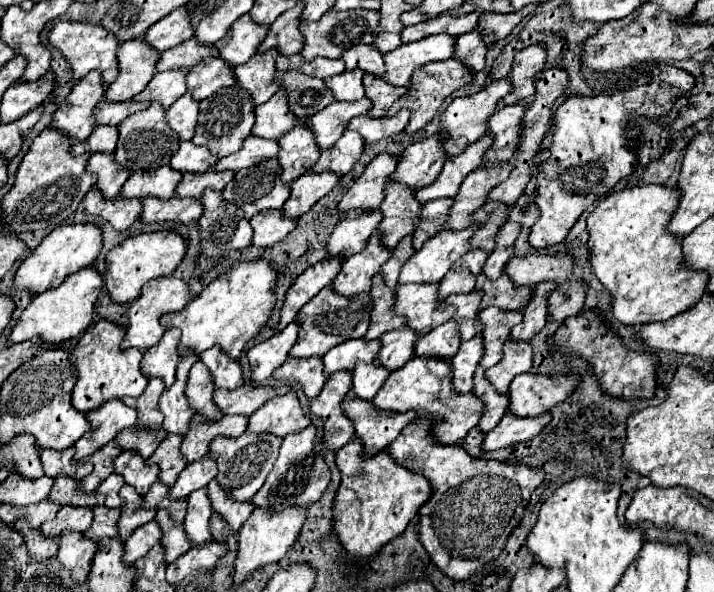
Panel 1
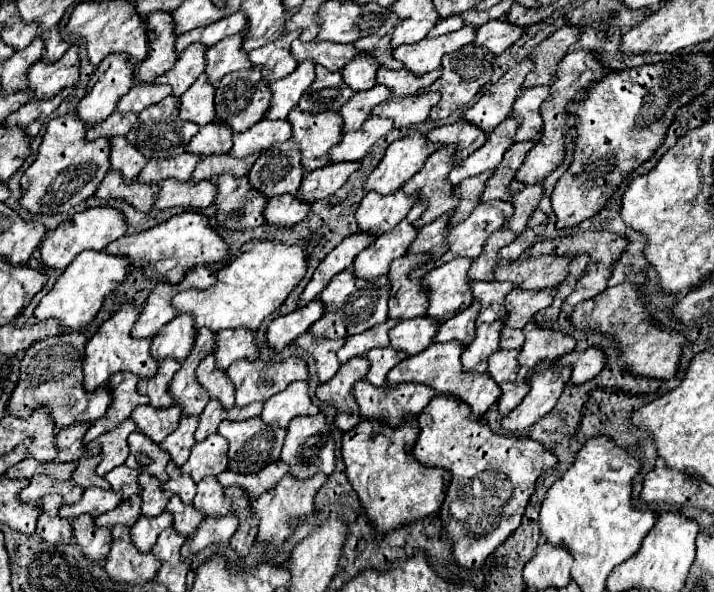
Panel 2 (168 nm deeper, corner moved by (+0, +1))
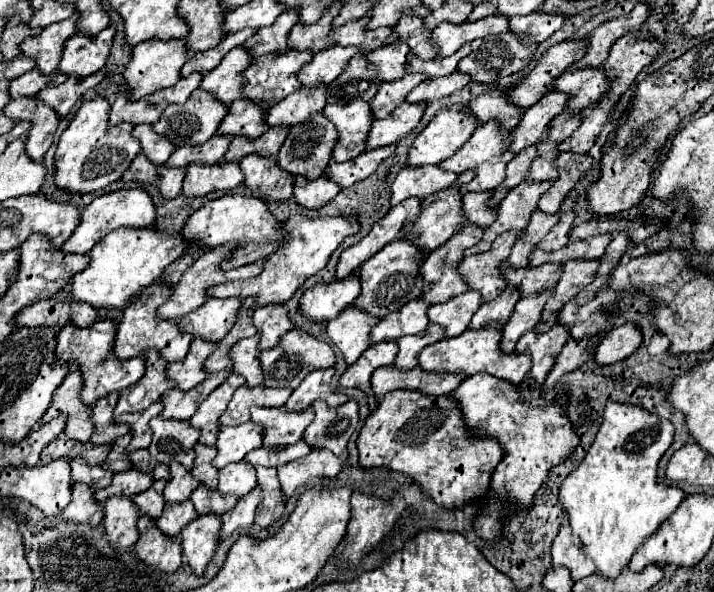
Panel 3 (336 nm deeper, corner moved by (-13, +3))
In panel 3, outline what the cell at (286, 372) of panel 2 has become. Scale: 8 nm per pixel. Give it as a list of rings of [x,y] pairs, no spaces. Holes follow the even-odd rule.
[[[293,329],[281,339],[281,343],[277,347],[261,353],[261,365],[263,365],[263,373],[265,373],[263,383],[267,387],[291,387],[291,389],[295,389],[301,385],[301,381],[313,369],[333,367],[335,365],[335,353],[333,353],[331,345],[327,345],[325,341],[309,335],[307,331]]]

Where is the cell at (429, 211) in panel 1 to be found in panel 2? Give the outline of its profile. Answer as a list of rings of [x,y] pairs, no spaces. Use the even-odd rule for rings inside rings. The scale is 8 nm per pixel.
[[[484,171],[484,175],[476,175],[472,179],[466,179],[462,185],[458,185],[454,189],[454,197],[458,197],[460,203],[458,203],[458,209],[454,211],[454,215],[450,219],[450,227],[464,221],[474,211],[474,207],[478,205],[480,195],[484,191],[484,183],[490,175],[492,175],[492,171]]]

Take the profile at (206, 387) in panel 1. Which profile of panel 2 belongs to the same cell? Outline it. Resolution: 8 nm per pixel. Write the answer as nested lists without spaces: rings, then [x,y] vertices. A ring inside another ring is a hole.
[[[214,355],[202,359],[202,363],[196,369],[196,377],[202,383],[202,389],[208,391],[212,399],[218,399],[224,409],[234,407],[234,385],[226,377],[226,373],[216,367]]]

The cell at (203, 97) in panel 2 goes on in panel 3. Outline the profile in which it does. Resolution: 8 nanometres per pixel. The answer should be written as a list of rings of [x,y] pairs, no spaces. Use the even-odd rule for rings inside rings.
[[[235,47],[213,71],[203,77],[201,89],[213,93],[213,97],[221,103],[231,105],[231,101],[241,97],[241,85],[245,83],[243,73],[245,69],[249,69],[249,65],[249,53],[245,53],[245,49],[241,47]]]

